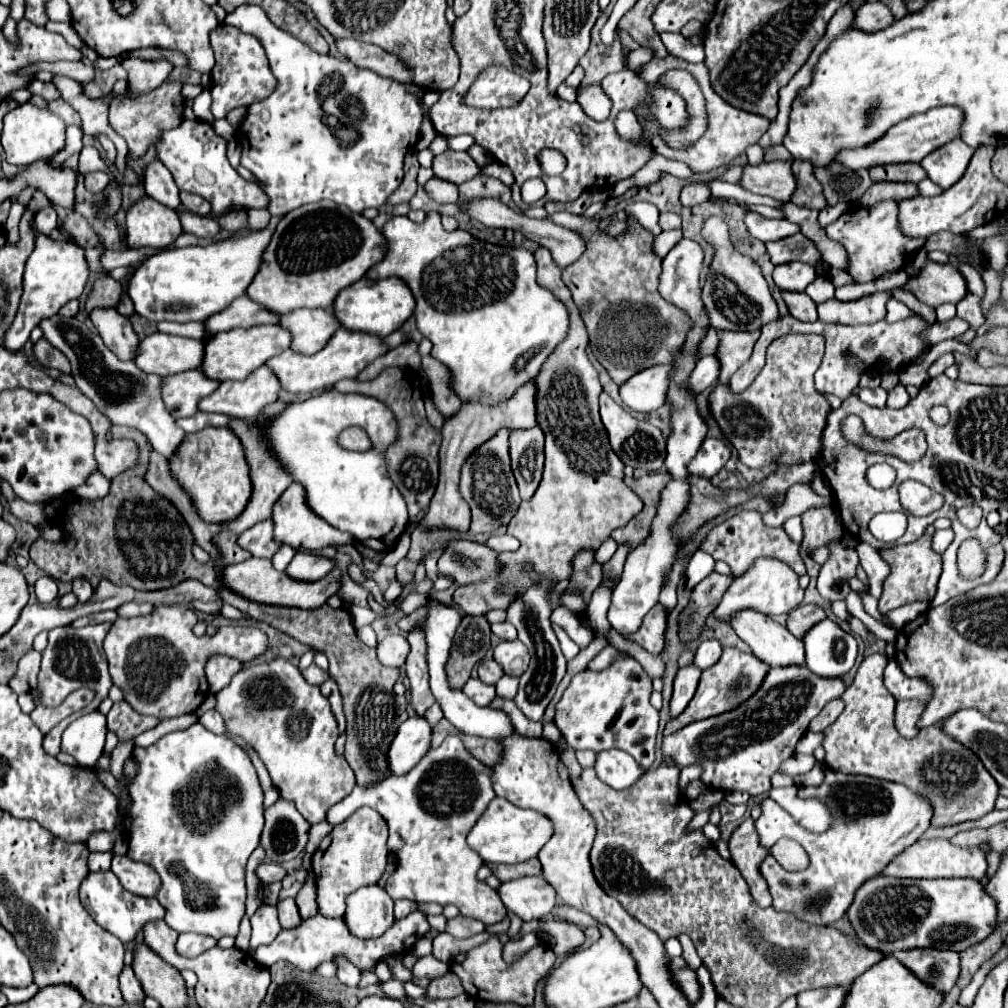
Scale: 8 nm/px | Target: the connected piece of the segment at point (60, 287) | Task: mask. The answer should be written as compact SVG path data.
M37 235L35 251L29 255L23 275L23 297L11 327L5 333L5 347L9 351L19 351L29 339L29 333L45 317L55 315L67 301L81 297L89 279L89 267L85 261L85 251L81 245L71 241L55 241L47 235Z

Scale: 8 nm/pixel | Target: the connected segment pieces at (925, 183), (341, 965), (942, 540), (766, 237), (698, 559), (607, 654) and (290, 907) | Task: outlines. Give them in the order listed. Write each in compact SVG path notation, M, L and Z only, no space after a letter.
M923 179L919 185L919 191L921 191L921 195L923 197L935 197L935 195L939 195L943 189L939 187L939 185L935 185L931 179Z
M335 957L333 963L337 965L337 979L349 987L357 987L361 971L355 969L355 965L351 965L351 961L343 961L343 957Z
M945 529L945 531L935 531L931 537L931 545L935 547L937 553L943 553L947 549L947 545L953 541L953 531Z
M747 213L745 217L745 225L749 229L749 233L761 241L777 241L789 235L795 235L801 231L801 227L797 223L791 223L787 219L767 219L759 213Z
M697 551L693 555L693 561L689 561L685 571L685 589L691 591L699 581L703 581L713 571L713 557L709 553Z
M607 645L597 657L593 657L591 661L589 661L589 665L587 665L587 669L607 669L607 665L611 665L611 661L615 661L615 657L619 657L621 655L621 651L619 649L615 649L615 647L611 647L611 645Z
M283 899L283 901L279 901L277 909L279 909L279 923L281 923L283 929L291 929L291 927L299 925L301 917L299 917L295 899Z

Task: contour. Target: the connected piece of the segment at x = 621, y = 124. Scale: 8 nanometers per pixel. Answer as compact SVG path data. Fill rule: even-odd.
M631 111L619 113L619 117L615 121L615 127L617 127L617 131L621 133L623 139L627 139L627 137L633 137L635 141L641 139L641 127L637 123L637 117Z

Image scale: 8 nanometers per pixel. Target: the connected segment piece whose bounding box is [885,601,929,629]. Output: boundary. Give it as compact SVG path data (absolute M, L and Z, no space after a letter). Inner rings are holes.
M915 601L911 605L903 605L899 609L893 609L891 613L885 613L885 619L895 627L895 629L903 629L903 625L915 621L921 613L925 613L929 605L923 601Z

